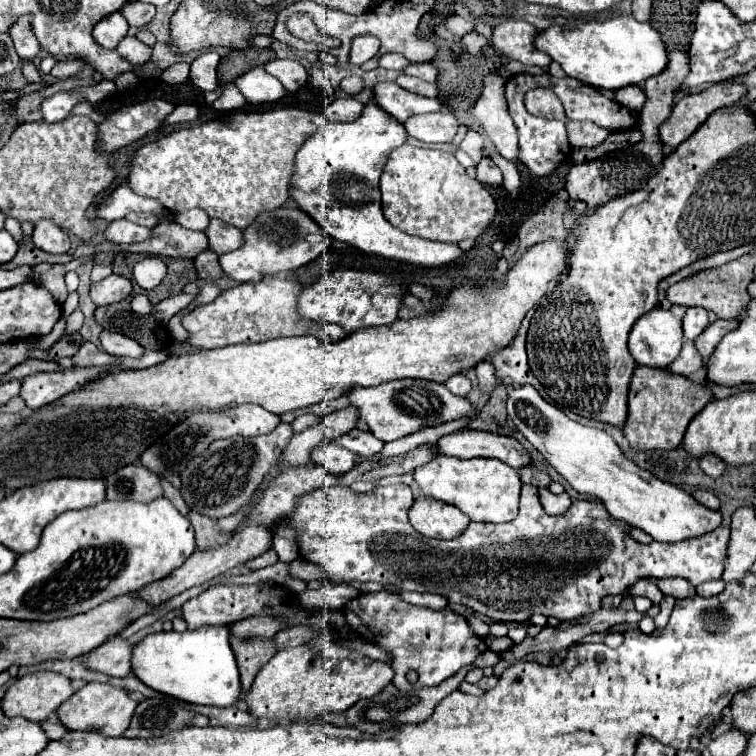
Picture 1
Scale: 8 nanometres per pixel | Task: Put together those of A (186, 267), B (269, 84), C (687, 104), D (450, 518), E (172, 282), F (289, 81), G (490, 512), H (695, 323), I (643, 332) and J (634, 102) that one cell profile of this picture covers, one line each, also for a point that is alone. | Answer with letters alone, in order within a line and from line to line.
A E
B
C
D
F
G
H
I
J

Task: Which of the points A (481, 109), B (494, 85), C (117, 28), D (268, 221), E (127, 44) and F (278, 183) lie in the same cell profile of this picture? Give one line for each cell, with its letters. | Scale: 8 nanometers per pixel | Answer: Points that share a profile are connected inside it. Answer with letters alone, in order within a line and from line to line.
A B
C
D
E
F

